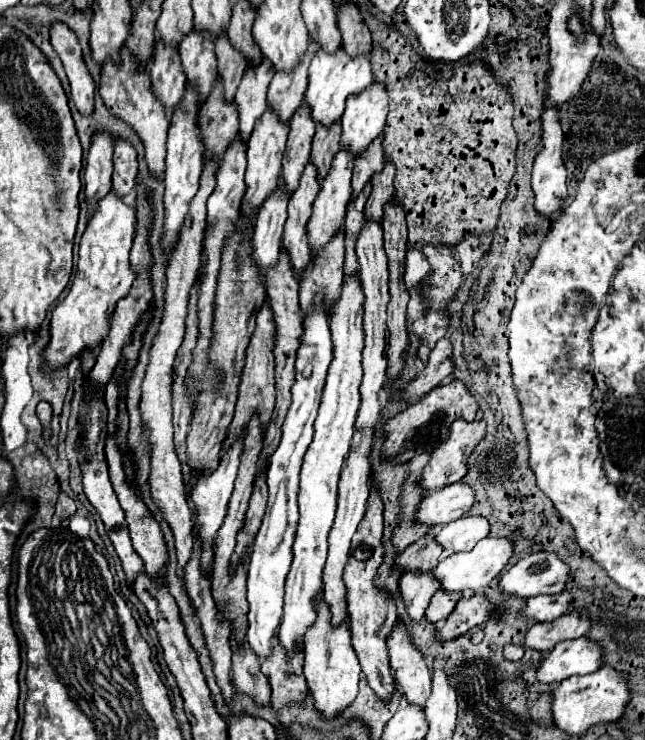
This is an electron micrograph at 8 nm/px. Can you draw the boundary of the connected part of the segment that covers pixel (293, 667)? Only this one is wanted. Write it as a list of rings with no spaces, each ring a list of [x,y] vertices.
[[[274,637],[272,653],[262,663],[262,671],[270,677],[274,709],[280,709],[284,703],[300,701],[306,695],[308,687],[306,687],[306,679],[302,675],[302,663],[304,663],[302,653],[288,657],[286,651],[282,649],[280,641]]]

